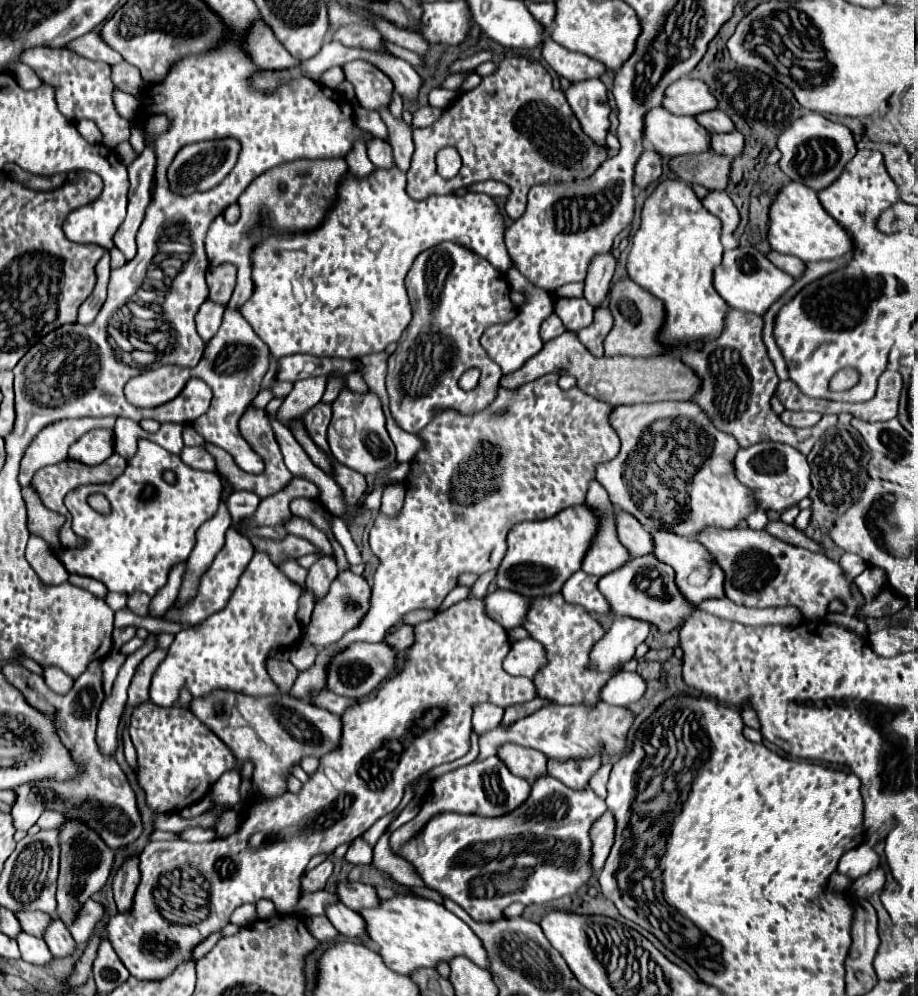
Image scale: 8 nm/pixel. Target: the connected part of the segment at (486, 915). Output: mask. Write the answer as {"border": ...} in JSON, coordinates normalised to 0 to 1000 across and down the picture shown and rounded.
{"border":[[[587,780],[578,792],[578,800],[572,804],[572,808],[550,820],[526,822],[522,818],[500,816],[474,818],[467,828],[463,828],[463,832],[437,852],[437,860],[452,868],[465,891],[500,907],[520,925],[546,923],[546,915],[561,905],[570,909],[589,909],[602,903],[626,899],[644,885],[646,856],[642,832],[646,830],[646,824],[659,816],[661,808],[644,792],[624,794],[602,780]]]}

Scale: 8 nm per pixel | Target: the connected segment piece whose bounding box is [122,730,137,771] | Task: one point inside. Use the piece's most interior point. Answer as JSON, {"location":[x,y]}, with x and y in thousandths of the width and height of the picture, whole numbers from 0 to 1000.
{"location":[142,756]}

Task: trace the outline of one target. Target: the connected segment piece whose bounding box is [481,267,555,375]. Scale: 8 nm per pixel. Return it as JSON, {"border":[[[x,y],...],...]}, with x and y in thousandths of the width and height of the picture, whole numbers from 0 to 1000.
{"border":[[[557,268],[552,282],[554,282],[557,290],[574,294],[574,304],[570,308],[565,308],[565,316],[559,322],[554,322],[552,326],[537,326],[524,338],[526,350],[546,368],[548,377],[554,377],[554,374],[568,370],[572,366],[572,362],[576,362],[581,356],[585,356],[592,350],[592,340],[587,338],[587,328],[602,314],[602,306],[605,306],[605,302],[600,300],[600,296],[596,292],[581,288],[561,268]]]}

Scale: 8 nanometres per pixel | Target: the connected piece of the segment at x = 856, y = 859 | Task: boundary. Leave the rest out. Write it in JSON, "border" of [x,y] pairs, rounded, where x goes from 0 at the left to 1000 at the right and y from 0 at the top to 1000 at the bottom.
{"border":[[[936,848],[934,852],[927,852],[920,856],[914,864],[914,877],[923,879],[927,885],[934,885],[936,881],[953,874],[960,868],[958,858],[947,848]]]}

